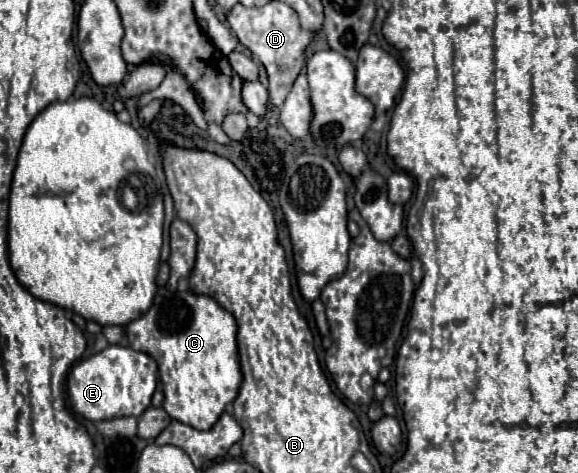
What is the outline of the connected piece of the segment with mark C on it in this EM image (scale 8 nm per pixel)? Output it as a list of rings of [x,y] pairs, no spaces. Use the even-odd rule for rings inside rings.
[[[177,292],[173,294],[173,298],[163,302],[163,306],[151,306],[151,310],[143,318],[127,324],[127,340],[131,348],[149,354],[159,364],[159,374],[165,394],[163,402],[165,412],[173,420],[193,426],[197,430],[209,430],[239,394],[243,372],[239,364],[239,350],[235,336],[237,336],[237,322],[233,314],[223,310],[213,298],[197,296],[193,292]]]

